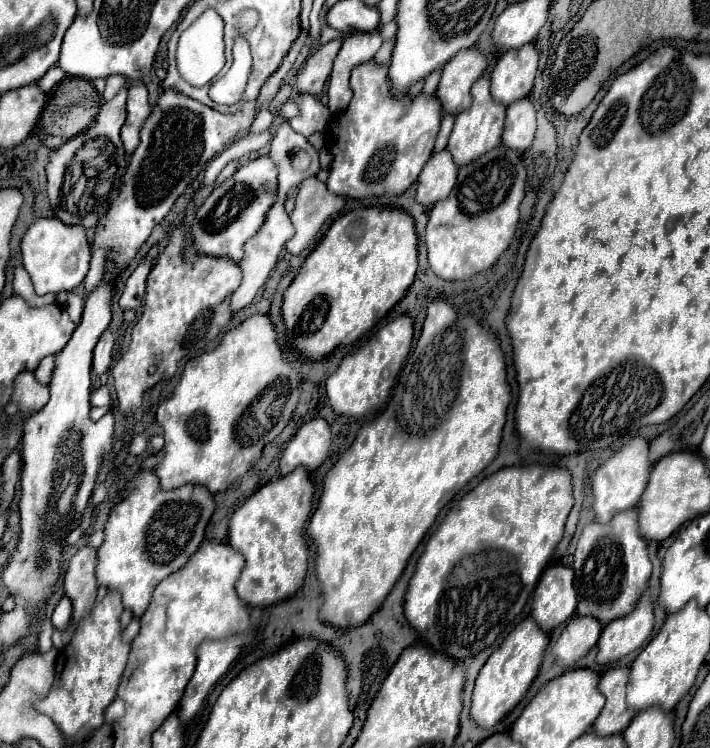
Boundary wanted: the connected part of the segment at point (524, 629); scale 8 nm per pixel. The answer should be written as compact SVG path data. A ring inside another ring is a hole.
M525 618L521 624L517 624L509 636L501 642L501 646L489 656L485 666L481 668L475 688L473 688L473 706L471 706L471 718L479 728L489 730L495 726L507 712L511 712L527 694L531 682L535 680L539 666L543 662L543 652L549 644L547 634L535 624L533 618Z

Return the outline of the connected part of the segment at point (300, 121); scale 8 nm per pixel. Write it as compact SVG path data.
M297 94L293 98L293 102L299 106L299 116L289 120L295 132L309 138L315 132L325 132L327 130L327 124L331 120L331 112L315 96Z

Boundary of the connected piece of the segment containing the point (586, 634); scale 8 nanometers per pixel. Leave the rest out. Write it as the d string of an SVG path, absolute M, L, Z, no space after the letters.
M575 616L569 620L565 630L561 632L557 644L553 646L555 662L561 666L571 666L579 658L583 658L599 640L601 634L599 620L591 616Z

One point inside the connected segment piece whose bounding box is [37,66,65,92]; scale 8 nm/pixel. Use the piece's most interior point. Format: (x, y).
(55, 75)

